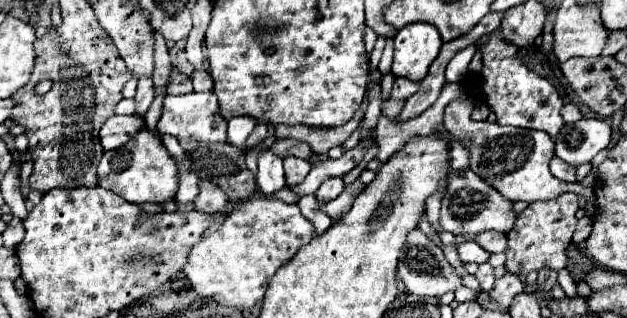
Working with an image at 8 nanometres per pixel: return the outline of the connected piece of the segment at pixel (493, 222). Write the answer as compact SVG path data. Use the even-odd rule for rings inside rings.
M450 137L450 159L454 165L450 165L450 181L448 181L448 191L442 199L442 209L440 209L440 227L452 235L476 235L482 231L500 231L508 233L514 227L516 215L512 213L512 203L504 201L504 197L494 189L488 187L478 175L474 175L468 167L468 153L462 149L462 145Z

